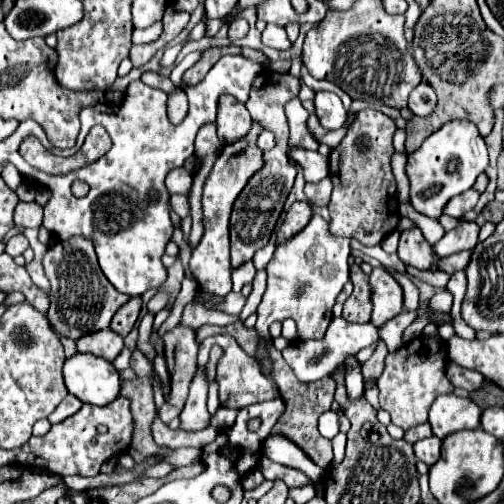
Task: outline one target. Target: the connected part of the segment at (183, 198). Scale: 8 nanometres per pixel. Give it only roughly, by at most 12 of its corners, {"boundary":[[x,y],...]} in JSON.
{"boundary":[[173,195],[171,209],[183,219],[189,215],[187,195]]}

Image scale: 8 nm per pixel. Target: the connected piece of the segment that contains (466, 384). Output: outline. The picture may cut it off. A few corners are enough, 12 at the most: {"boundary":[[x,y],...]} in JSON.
{"boundary":[[447,365],[447,377],[469,393],[483,389],[481,373]]}

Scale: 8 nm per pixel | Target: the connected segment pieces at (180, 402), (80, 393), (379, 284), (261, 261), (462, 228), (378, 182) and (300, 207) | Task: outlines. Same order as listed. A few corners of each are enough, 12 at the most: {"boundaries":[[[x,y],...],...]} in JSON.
{"boundaries":[[[197,329],[165,333],[169,405],[183,407],[197,375]],[[103,357],[65,359],[71,395],[107,405],[119,395],[119,373]],[[383,267],[373,269],[371,323],[403,311],[403,289]],[[273,243],[259,249],[253,257],[257,269],[263,269],[275,251]],[[461,221],[433,249],[439,259],[473,249],[479,225]],[[363,109],[329,155],[329,231],[371,247],[399,225],[395,123]],[[293,203],[281,225],[277,243],[307,225],[309,203]]]}

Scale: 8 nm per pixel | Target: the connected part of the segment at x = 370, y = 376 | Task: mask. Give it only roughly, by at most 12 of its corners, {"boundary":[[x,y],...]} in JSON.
{"boundary":[[379,343],[373,357],[365,361],[365,383],[379,379],[387,347]]}

